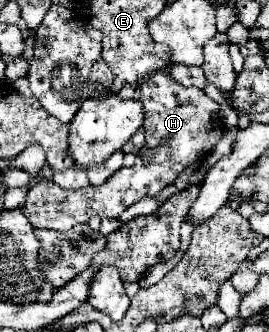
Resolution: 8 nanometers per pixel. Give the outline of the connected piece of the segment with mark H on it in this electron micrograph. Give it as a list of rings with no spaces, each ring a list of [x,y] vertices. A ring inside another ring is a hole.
[[[155,72],[141,84],[143,102],[143,130],[153,136],[153,152],[137,156],[135,166],[119,168],[111,180],[101,186],[87,186],[81,190],[63,190],[55,182],[45,180],[31,188],[25,204],[19,208],[29,218],[33,228],[69,230],[75,224],[87,222],[93,216],[119,218],[131,204],[145,196],[157,196],[163,188],[175,184],[177,176],[191,164],[199,164],[221,140],[223,122],[219,118],[219,104],[213,102],[199,88],[183,88],[175,84],[169,74]]]

